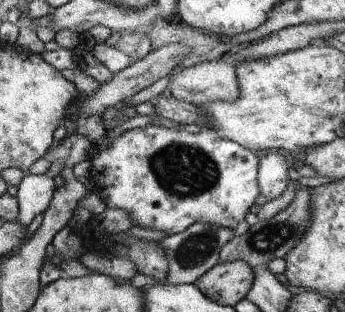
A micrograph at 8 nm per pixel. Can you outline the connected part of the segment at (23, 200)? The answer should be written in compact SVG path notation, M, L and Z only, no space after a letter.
M57 161L51 163L51 167L40 174L27 173L21 184L18 186L17 201L19 215L17 223L21 227L29 227L32 221L41 213L45 213L53 201L55 195L55 177L60 175L65 163Z

